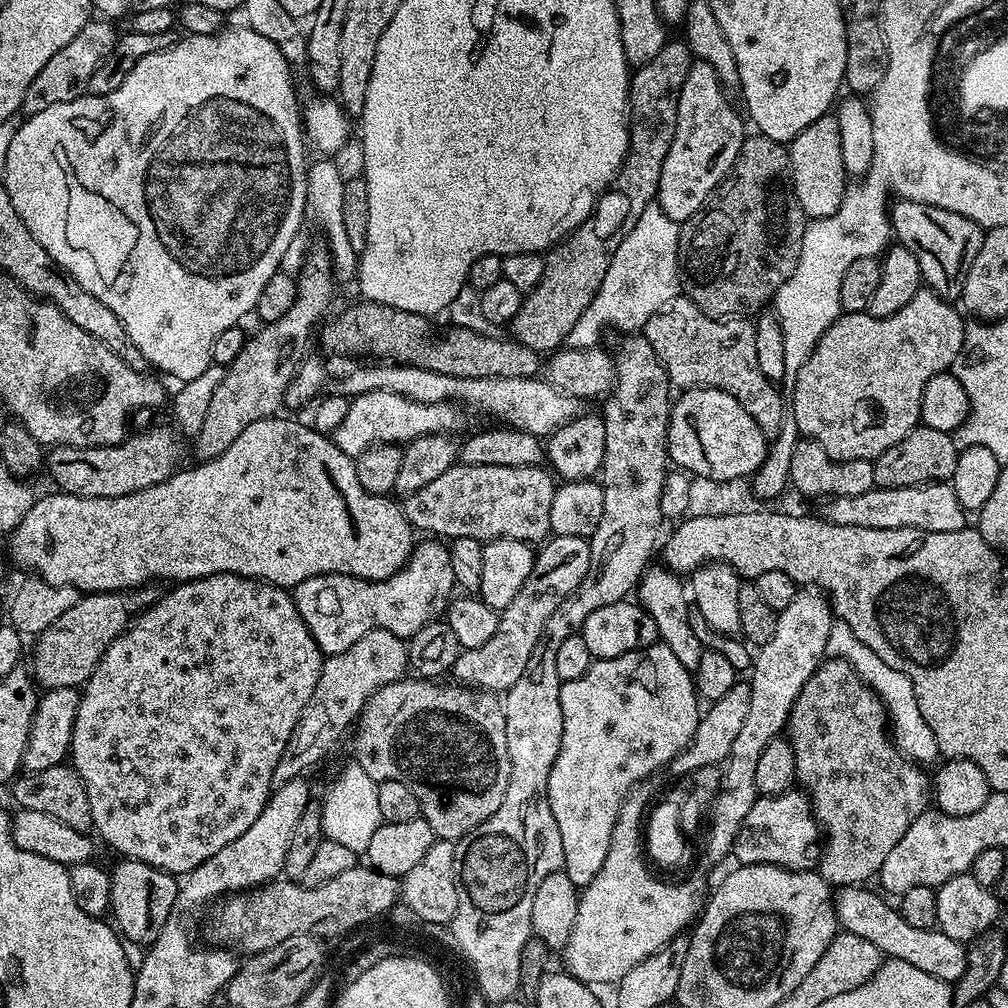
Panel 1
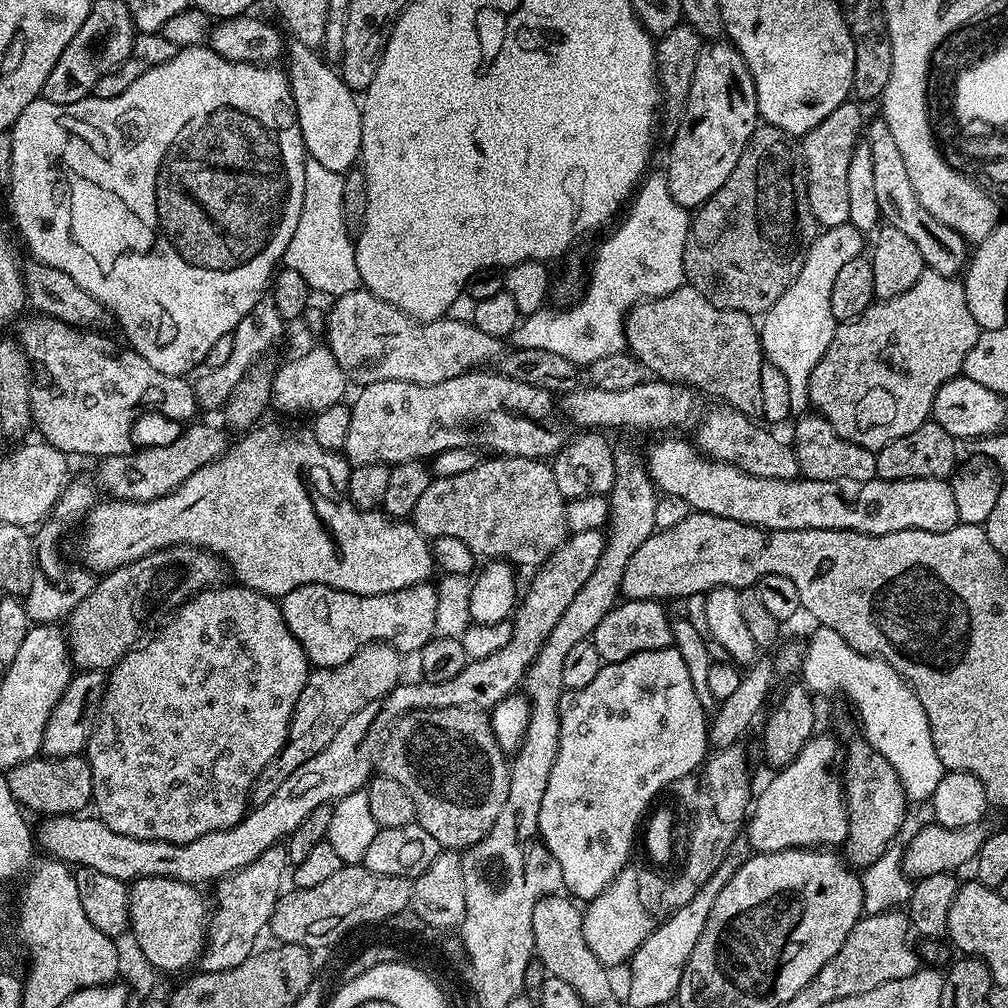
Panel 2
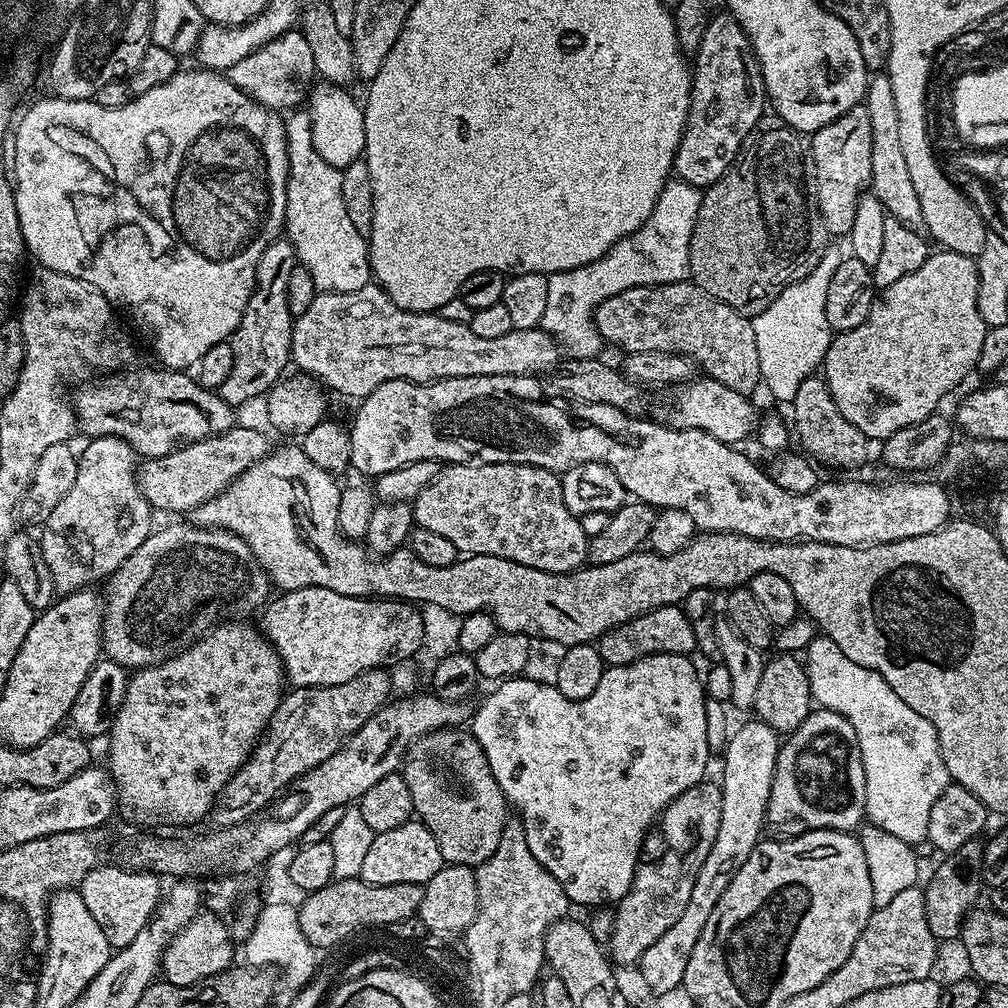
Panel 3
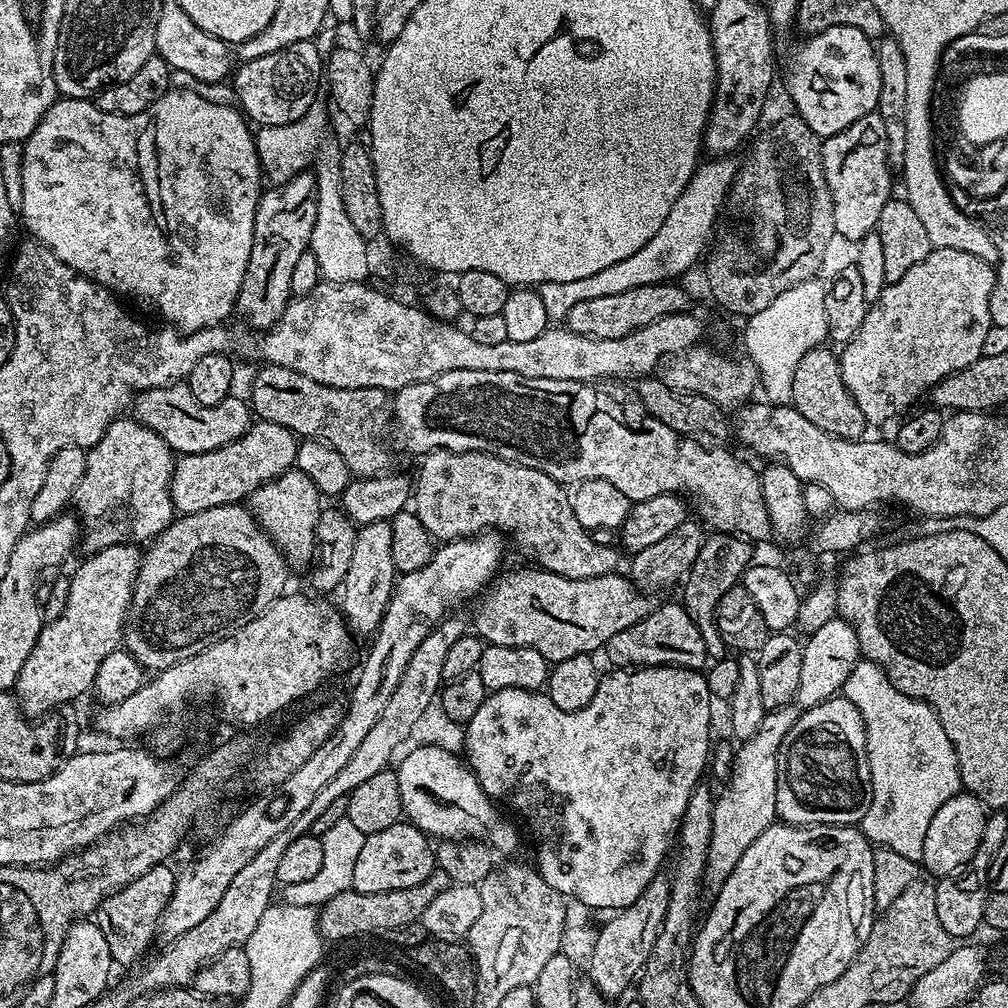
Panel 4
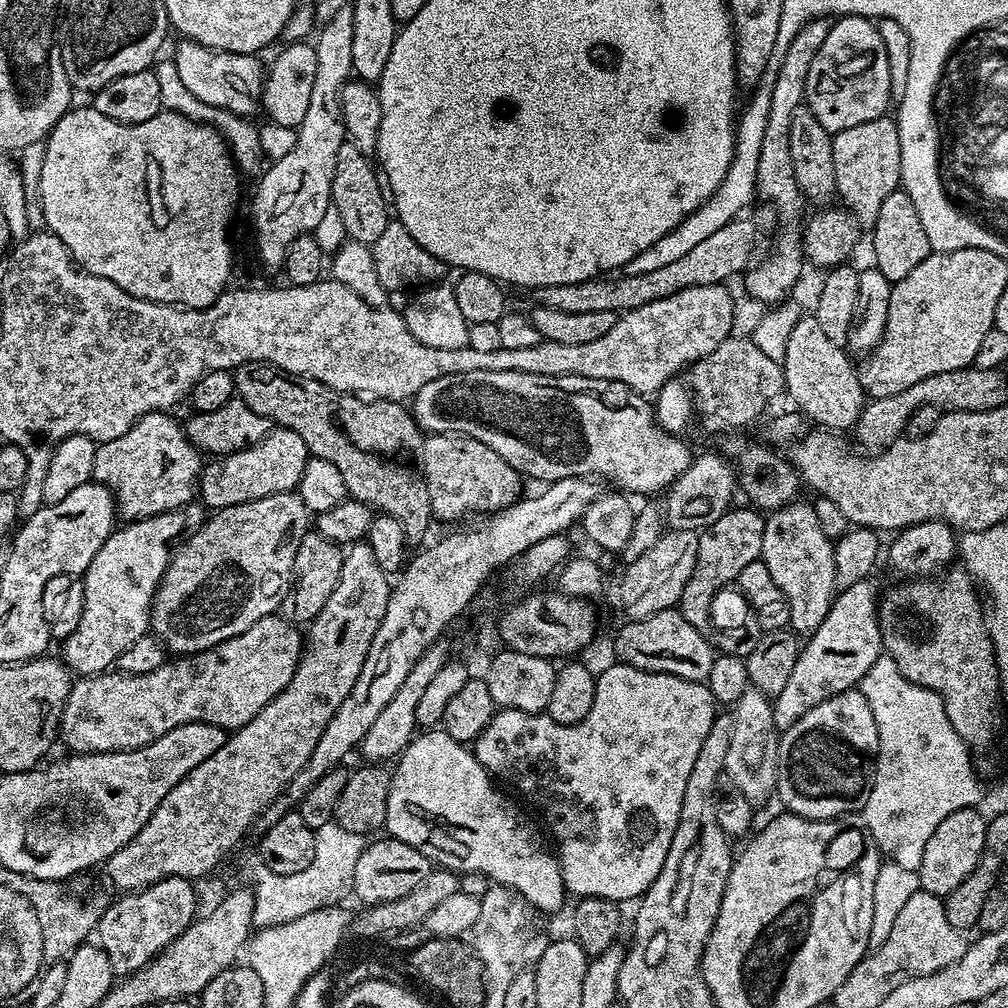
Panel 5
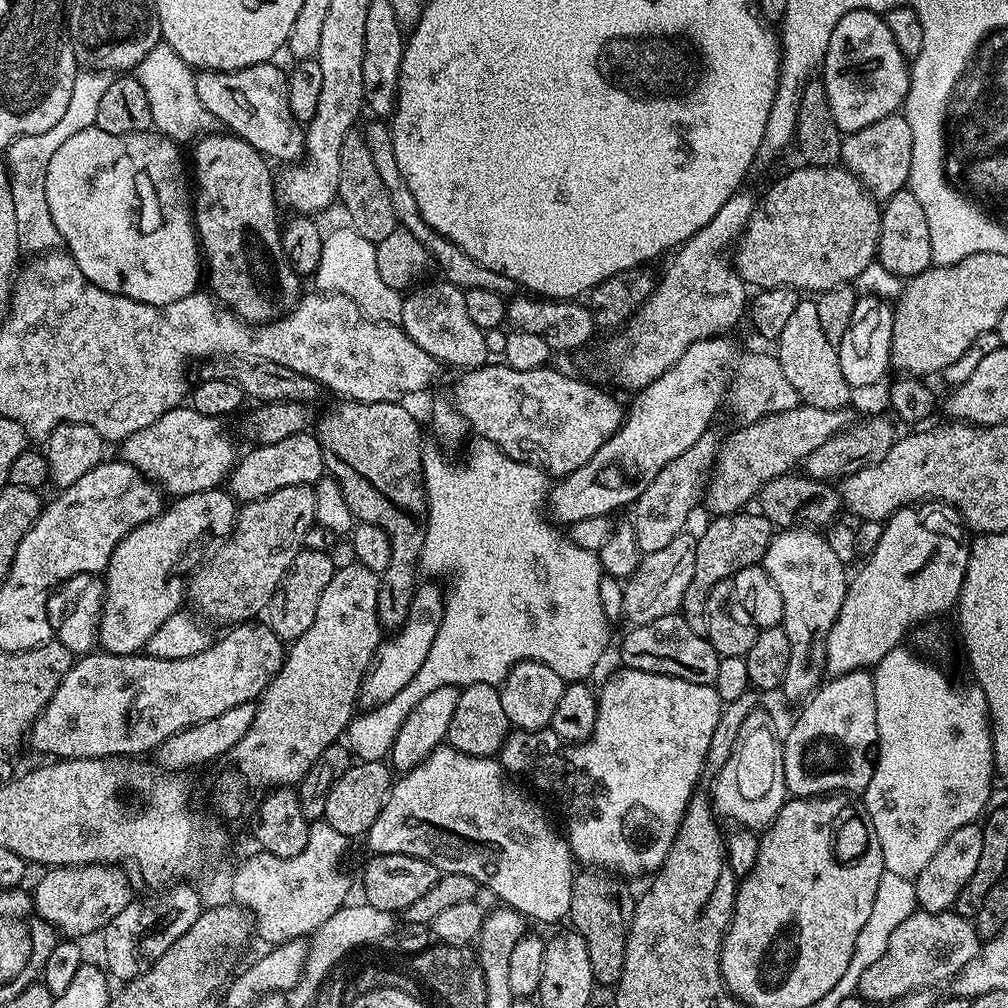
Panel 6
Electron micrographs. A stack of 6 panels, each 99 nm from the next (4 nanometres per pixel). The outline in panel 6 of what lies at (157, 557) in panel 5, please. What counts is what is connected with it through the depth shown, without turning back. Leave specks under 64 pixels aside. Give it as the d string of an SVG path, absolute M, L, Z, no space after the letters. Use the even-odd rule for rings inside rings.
M223 487L198 490L194 494L175 497L160 515L128 532L115 547L104 571L104 604L101 606L98 631L98 644L103 651L115 656L135 656L144 648L151 634L183 605L181 585L179 588L176 584L168 584L168 579L179 566L180 559L187 554L188 547L198 543L203 532L217 532L220 538L227 537L236 522L237 511L237 501Z

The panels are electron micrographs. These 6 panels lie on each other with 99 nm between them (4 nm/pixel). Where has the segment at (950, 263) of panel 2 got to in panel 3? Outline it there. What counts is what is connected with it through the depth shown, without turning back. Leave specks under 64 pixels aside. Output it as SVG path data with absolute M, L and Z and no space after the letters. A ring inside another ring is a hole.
M876 74L868 81L868 88L864 91L863 104L866 106L866 114L870 114L870 185L871 195L882 202L885 213L889 216L895 216L906 226L920 230L924 228L924 219L922 218L922 206L920 205L920 196L914 194L914 186L910 182L910 169L906 166L906 157L902 154L902 138L898 127L898 106L894 102L894 86L890 86L890 78L887 74Z

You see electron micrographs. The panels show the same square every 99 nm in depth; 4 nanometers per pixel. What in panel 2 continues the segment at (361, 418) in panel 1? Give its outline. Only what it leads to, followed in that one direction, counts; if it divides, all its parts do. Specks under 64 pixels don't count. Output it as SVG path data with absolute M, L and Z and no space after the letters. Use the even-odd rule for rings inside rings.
M496 370L463 372L458 378L450 378L437 384L415 384L397 380L374 382L363 385L357 392L360 393L357 394L356 401L351 401L350 404L350 434L342 449L352 468L371 464L391 466L407 460L435 458L442 450L455 448L474 448L497 457L521 456L531 460L544 460L555 456L566 443L566 436L560 433L556 416L552 413L553 393L545 388L530 386L526 382L514 382L514 378L506 378Z

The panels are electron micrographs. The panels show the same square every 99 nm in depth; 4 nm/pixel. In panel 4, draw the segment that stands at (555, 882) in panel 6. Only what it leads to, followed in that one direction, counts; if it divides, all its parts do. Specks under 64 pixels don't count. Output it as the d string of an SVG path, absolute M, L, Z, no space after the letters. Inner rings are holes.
M422 746L407 755L406 760L395 769L395 774L407 823L430 838L439 838L444 842L459 842L469 838L480 842L486 838L497 853L515 850L515 826L496 816L492 809L492 797L482 790L471 768L457 753L447 752L438 746Z

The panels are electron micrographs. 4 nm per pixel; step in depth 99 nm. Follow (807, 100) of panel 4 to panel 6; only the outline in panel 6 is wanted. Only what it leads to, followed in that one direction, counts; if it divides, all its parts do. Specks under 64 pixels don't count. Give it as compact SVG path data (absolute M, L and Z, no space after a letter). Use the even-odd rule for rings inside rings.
M884 16L871 17L872 28L847 28L841 26L830 34L830 42L826 46L822 73L822 86L830 102L830 114L834 114L834 122L842 134L857 132L866 126L874 126L881 118L895 116L904 107L910 86L910 64L904 59L902 50L898 50L898 42L894 42L894 34L890 34L890 26L886 26Z

